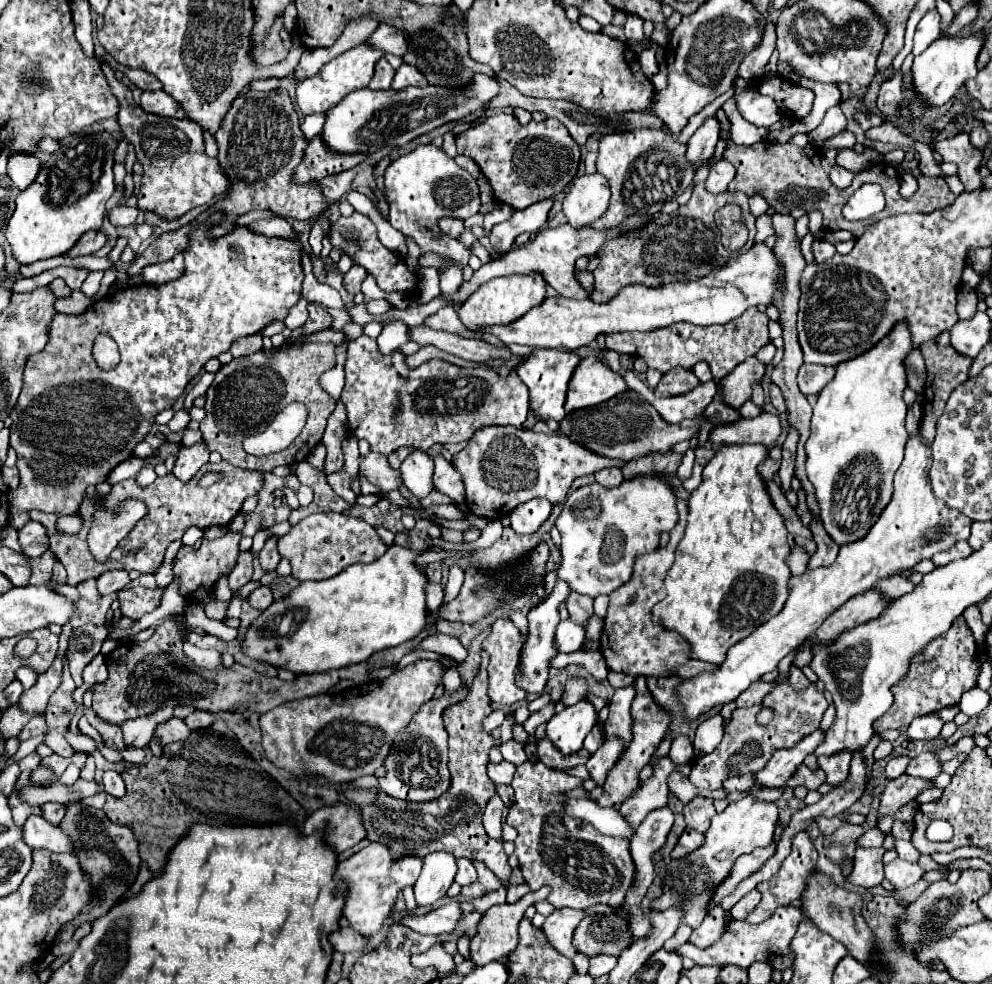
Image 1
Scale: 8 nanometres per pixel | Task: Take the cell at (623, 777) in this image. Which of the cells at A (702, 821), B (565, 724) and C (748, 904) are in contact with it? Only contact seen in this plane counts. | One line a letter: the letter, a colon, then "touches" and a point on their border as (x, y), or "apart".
A: apart
B: apart
C: apart

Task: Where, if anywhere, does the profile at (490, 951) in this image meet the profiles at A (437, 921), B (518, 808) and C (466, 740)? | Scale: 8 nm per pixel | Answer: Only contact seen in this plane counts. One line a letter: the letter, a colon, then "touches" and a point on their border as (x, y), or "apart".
A: apart
B: touches (544, 886)
C: touches (519, 899)

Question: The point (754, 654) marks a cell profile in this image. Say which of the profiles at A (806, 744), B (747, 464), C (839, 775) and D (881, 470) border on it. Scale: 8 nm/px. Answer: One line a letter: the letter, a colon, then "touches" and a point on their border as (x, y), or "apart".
A: apart
B: touches (761, 623)
C: apart
D: touches (888, 502)

